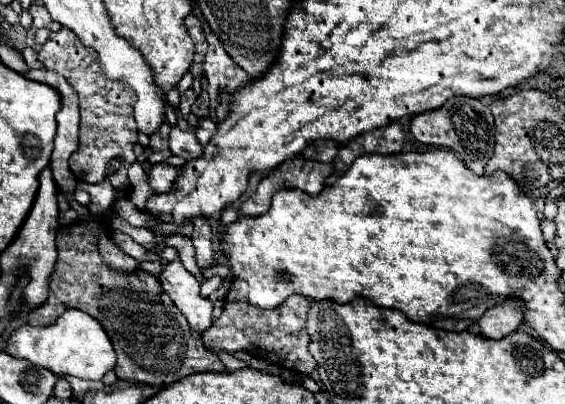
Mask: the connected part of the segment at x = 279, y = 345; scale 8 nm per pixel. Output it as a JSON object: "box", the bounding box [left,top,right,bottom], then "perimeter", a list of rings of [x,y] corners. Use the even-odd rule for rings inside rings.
{"box":[203,299,315,375],"perimeter":[[[225,299],[223,313],[215,321],[215,325],[203,333],[203,343],[205,347],[209,345],[211,351],[235,353],[241,349],[259,359],[281,365],[283,369],[309,375],[315,371],[315,359],[307,351],[309,335],[303,331],[307,307],[307,299],[287,299],[277,309],[259,309],[251,305],[247,299]]]}

